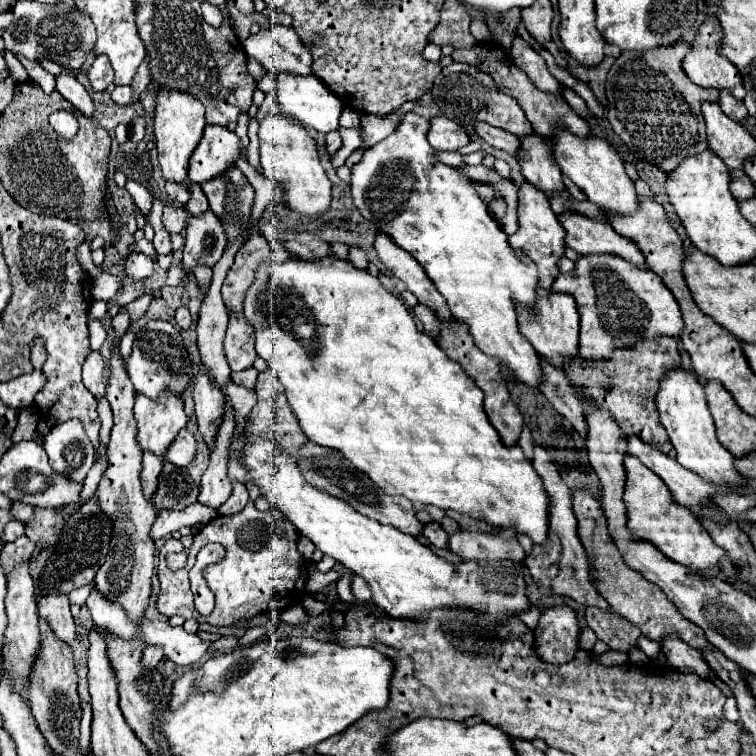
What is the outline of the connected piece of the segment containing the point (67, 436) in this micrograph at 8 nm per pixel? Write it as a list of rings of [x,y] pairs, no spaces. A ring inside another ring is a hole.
[[[65,421],[55,425],[43,443],[51,467],[75,483],[83,483],[93,467],[93,445],[89,443],[81,421]]]

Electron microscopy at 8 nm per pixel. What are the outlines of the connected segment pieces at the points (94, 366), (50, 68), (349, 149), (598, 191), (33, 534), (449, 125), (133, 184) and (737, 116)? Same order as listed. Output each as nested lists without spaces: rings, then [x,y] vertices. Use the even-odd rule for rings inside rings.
[[[93,351],[87,357],[83,365],[83,383],[95,397],[105,395],[105,363],[103,363],[101,353]]]
[[[45,59],[43,61],[39,61],[38,64],[44,68],[46,71],[48,71],[49,73],[51,73],[54,76],[57,76],[58,74],[60,74],[60,72],[62,70],[66,70],[74,75],[77,75],[78,73],[84,73],[85,75],[87,75],[87,72],[82,71],[82,70],[70,70],[68,68],[65,68],[64,66],[61,66],[53,61],[51,61],[50,59]]]
[[[341,127],[341,137],[343,137],[343,145],[341,145],[341,149],[333,155],[333,167],[341,167],[341,165],[345,163],[345,159],[361,145],[359,131],[355,131],[355,129],[345,129],[345,127]]]
[[[559,131],[555,135],[555,161],[559,163],[563,175],[567,175],[599,209],[629,215],[639,207],[635,183],[629,179],[621,157],[615,149],[609,147],[607,141],[599,137],[587,137],[583,141],[579,137],[573,137],[571,133]]]
[[[35,509],[35,519],[27,523],[25,535],[37,543],[37,547],[53,545],[59,539],[65,519],[57,509]]]
[[[433,117],[429,125],[431,127],[427,133],[427,141],[437,151],[455,151],[469,143],[469,135],[465,133],[465,129],[449,121],[447,117]]]
[[[127,177],[127,185],[125,185],[125,189],[127,189],[127,191],[129,191],[129,195],[133,197],[133,201],[135,201],[135,203],[137,203],[137,207],[141,209],[141,213],[143,213],[143,215],[147,215],[147,213],[149,213],[147,209],[151,207],[151,203],[149,203],[149,201],[151,201],[151,199],[149,199],[151,195],[147,193],[147,189],[145,189],[139,181],[135,181],[133,177]]]
[[[721,91],[721,99],[719,99],[719,107],[723,109],[723,113],[729,117],[729,119],[735,119],[735,121],[743,121],[749,117],[747,109],[745,109],[745,103],[743,101],[737,101],[729,95],[729,91]]]

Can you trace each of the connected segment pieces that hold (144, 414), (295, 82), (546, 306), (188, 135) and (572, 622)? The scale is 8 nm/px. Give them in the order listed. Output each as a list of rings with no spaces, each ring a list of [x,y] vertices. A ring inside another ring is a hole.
[[[135,395],[135,419],[137,419],[137,443],[143,451],[149,451],[161,459],[173,437],[185,427],[187,415],[183,411],[183,401],[167,395],[161,401],[151,401],[145,395]]]
[[[277,73],[277,97],[281,113],[305,127],[317,129],[321,133],[329,133],[339,127],[339,115],[343,111],[343,103],[315,75],[293,77],[291,73]]]
[[[551,293],[551,297],[537,299],[537,319],[533,319],[525,309],[517,309],[519,315],[519,329],[521,335],[533,345],[533,349],[553,367],[563,369],[565,363],[573,363],[579,353],[579,313],[571,295],[565,293]]]
[[[159,91],[157,93],[157,109],[153,117],[153,133],[155,133],[155,145],[159,151],[159,163],[163,177],[177,185],[189,185],[189,157],[193,155],[193,149],[197,149],[197,141],[201,141],[201,133],[205,131],[205,109],[201,101],[187,93],[179,91]]]
[[[563,605],[543,611],[535,631],[537,653],[555,665],[571,661],[579,651],[581,629],[577,623],[577,613],[571,607]]]

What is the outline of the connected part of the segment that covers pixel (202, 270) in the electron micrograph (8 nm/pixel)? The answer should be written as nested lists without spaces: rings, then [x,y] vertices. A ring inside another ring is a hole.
[[[197,267],[197,269],[193,269],[193,275],[197,277],[201,291],[207,291],[207,287],[209,287],[209,283],[211,283],[213,269],[211,269],[211,267]]]

